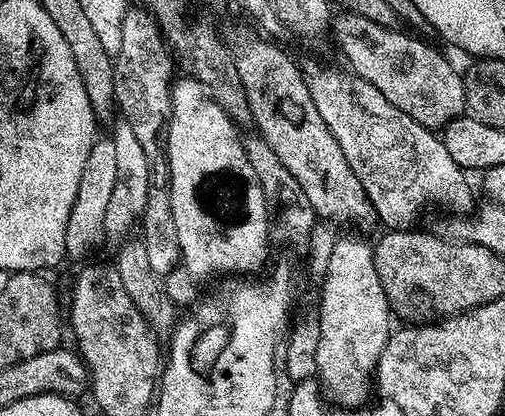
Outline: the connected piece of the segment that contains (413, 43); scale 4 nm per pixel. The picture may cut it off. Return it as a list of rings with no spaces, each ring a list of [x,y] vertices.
[[[360,16],[360,72],[355,75],[370,81],[370,85],[374,85],[374,89],[378,89],[378,93],[382,93],[386,101],[390,101],[390,105],[402,109],[402,113],[414,117],[414,121],[418,121],[423,127],[442,129],[450,121],[465,114],[464,77],[459,70],[456,72],[452,68],[451,61],[442,52],[435,51],[424,43],[427,42],[423,38],[407,30],[383,27],[378,25],[378,21]]]

